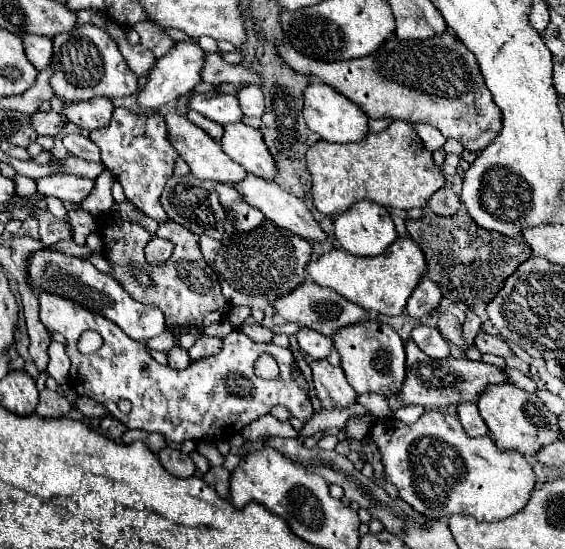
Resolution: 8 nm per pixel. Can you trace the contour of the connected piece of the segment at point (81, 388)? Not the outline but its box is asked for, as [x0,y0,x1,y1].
[39,292,313,444]

